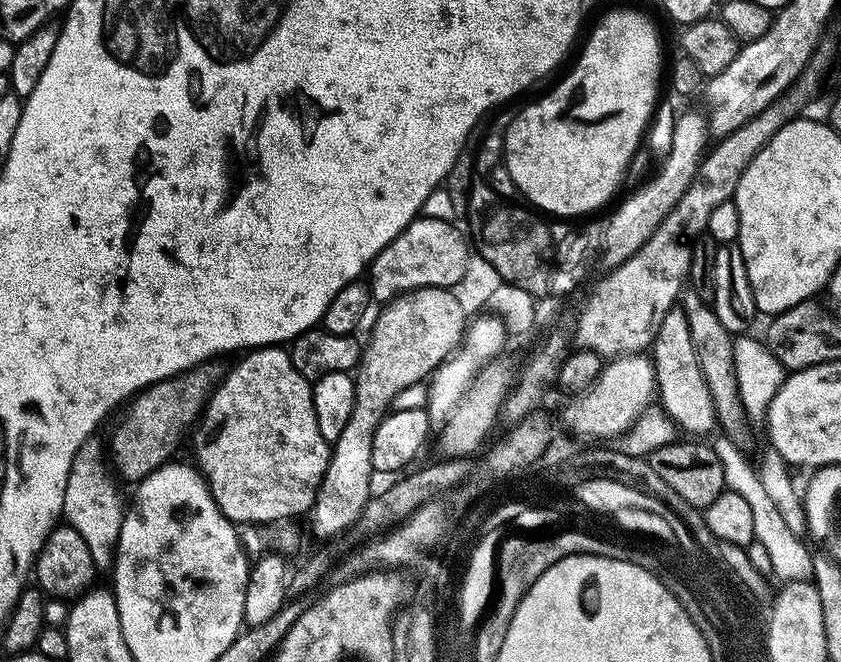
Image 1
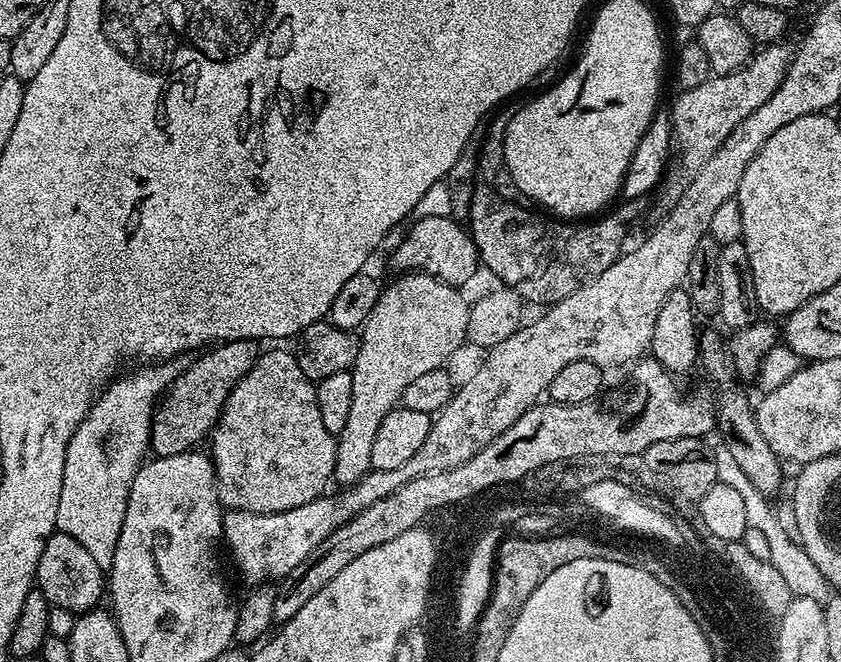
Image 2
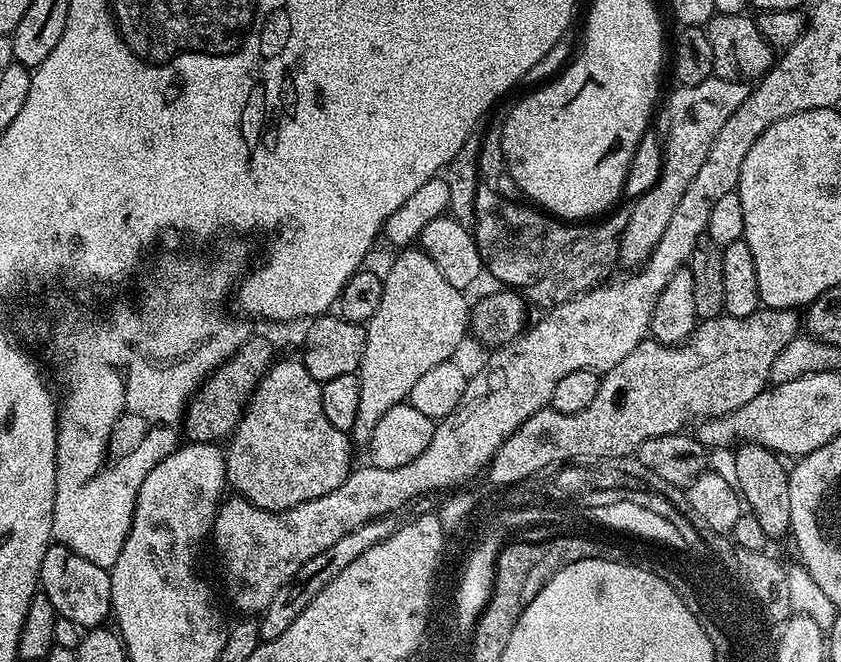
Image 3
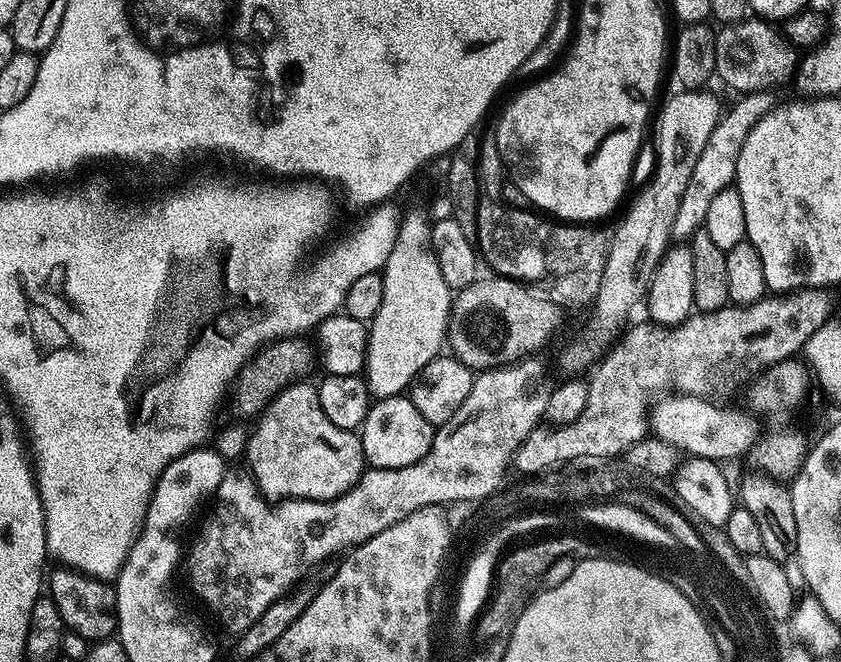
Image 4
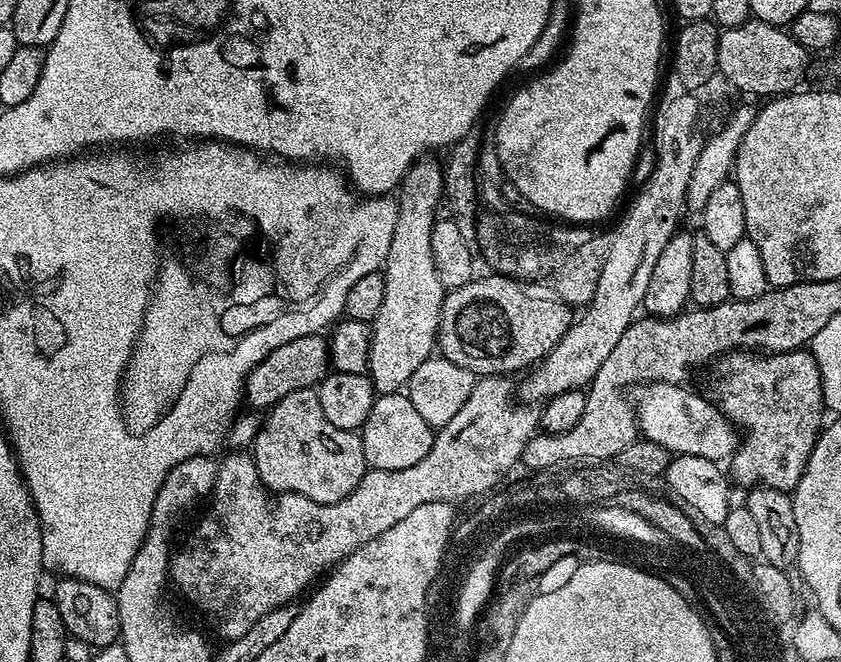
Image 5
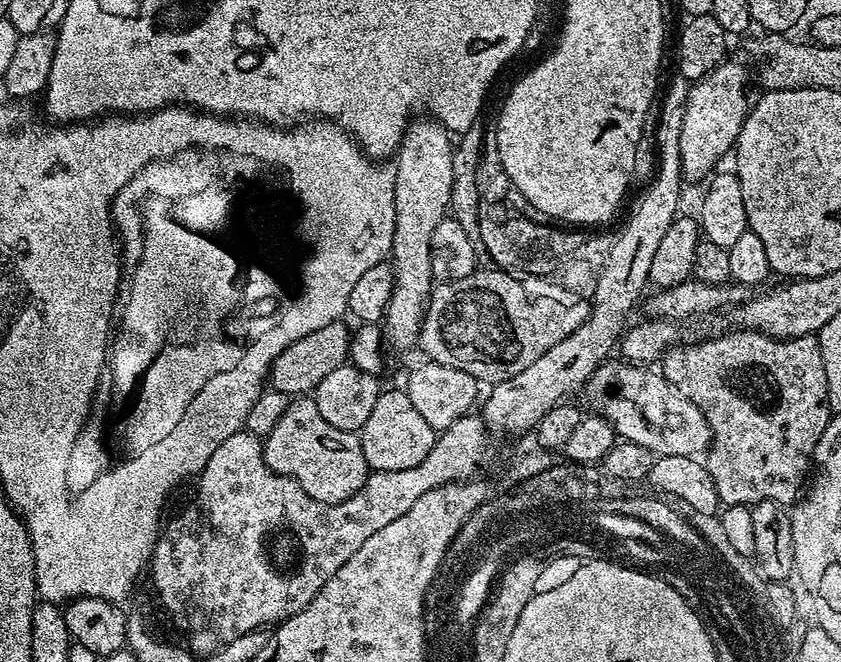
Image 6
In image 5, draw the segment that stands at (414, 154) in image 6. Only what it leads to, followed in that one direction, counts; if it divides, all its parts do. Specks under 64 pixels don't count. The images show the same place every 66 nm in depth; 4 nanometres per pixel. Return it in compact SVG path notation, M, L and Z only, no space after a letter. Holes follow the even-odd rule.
M428 159L414 161L398 185L400 200L396 210L394 238L390 238L390 254L382 269L382 306L370 324L367 371L380 394L403 389L414 370L433 355L438 344L440 311L446 289L434 266L432 228L438 219L436 207L442 204L444 196L444 170L439 163Z

